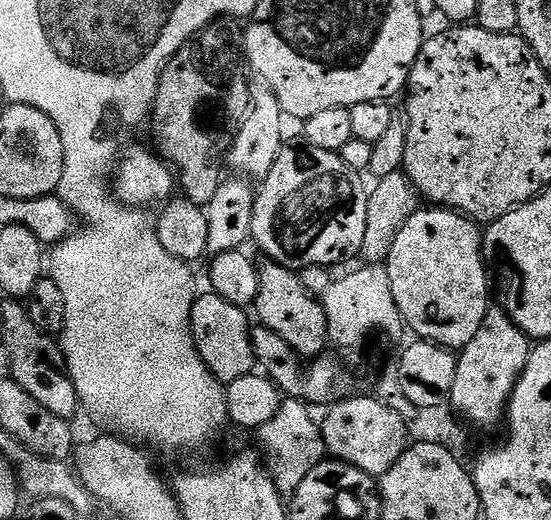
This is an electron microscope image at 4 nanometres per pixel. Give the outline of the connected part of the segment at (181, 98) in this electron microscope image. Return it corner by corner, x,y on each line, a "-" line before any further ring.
236,18
214,20
173,54
172,61
162,70
156,102
150,113
150,124
156,127
155,147
159,155
177,168
181,187
184,186
183,195
201,206
209,204
224,184
224,156
226,160
236,143
240,125
248,119
254,107
252,84
248,81
250,65
244,50
245,29
242,24
240,28
239,23
241,21

